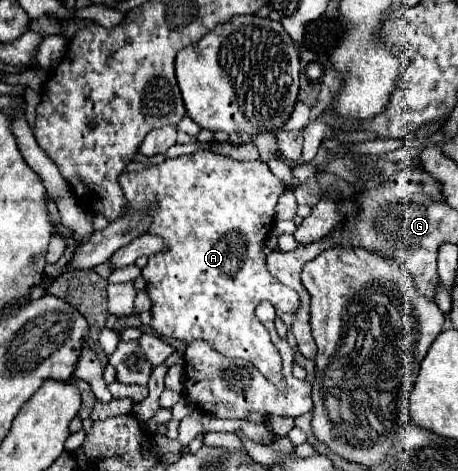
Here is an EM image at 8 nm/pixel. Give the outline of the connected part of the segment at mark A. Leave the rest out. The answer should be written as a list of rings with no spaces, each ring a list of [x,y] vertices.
[[[195,151],[167,159],[159,165],[135,173],[121,173],[119,185],[125,195],[123,217],[143,211],[149,221],[149,235],[163,239],[165,249],[153,253],[143,267],[147,281],[147,295],[151,299],[151,323],[149,327],[161,339],[177,339],[189,345],[191,341],[207,341],[217,353],[229,359],[247,359],[267,379],[281,387],[281,357],[273,347],[269,333],[257,333],[259,323],[255,307],[261,301],[271,301],[279,311],[297,311],[301,305],[299,295],[273,279],[265,267],[265,239],[275,223],[275,205],[279,195],[287,189],[263,161],[235,161],[211,151]]]

